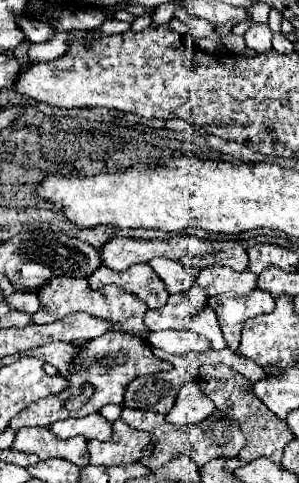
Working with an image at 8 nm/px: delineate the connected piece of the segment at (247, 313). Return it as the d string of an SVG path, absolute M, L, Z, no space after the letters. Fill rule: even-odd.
M254 290L248 296L222 294L208 300L208 306L216 312L220 328L224 332L224 340L230 350L238 350L240 346L240 330L248 318L256 318L260 314L268 314L274 310L274 298L268 292Z

